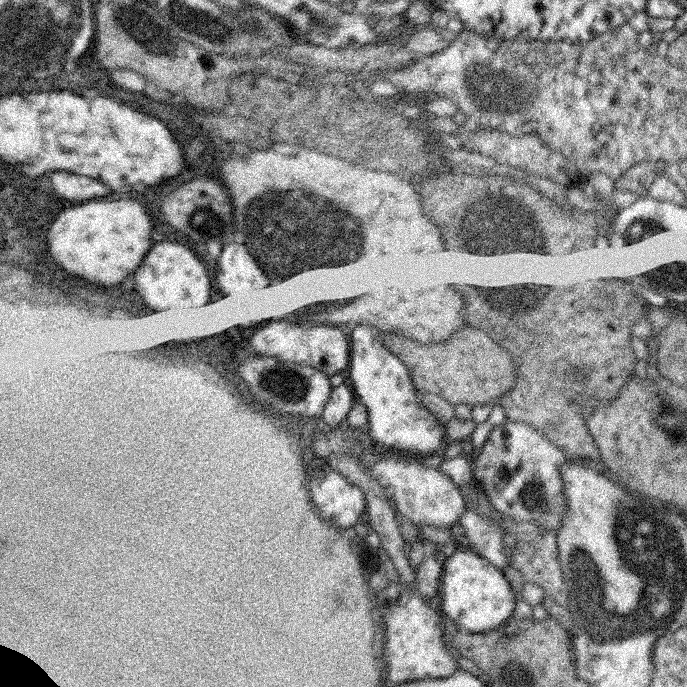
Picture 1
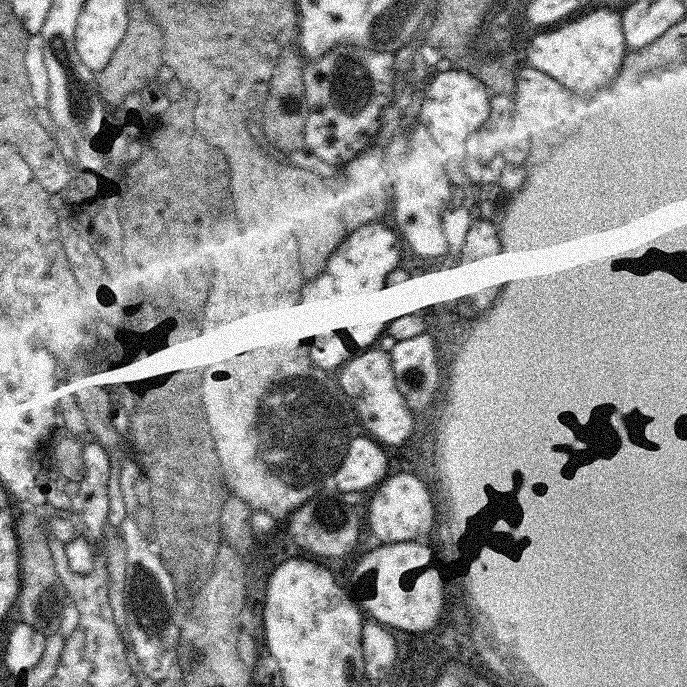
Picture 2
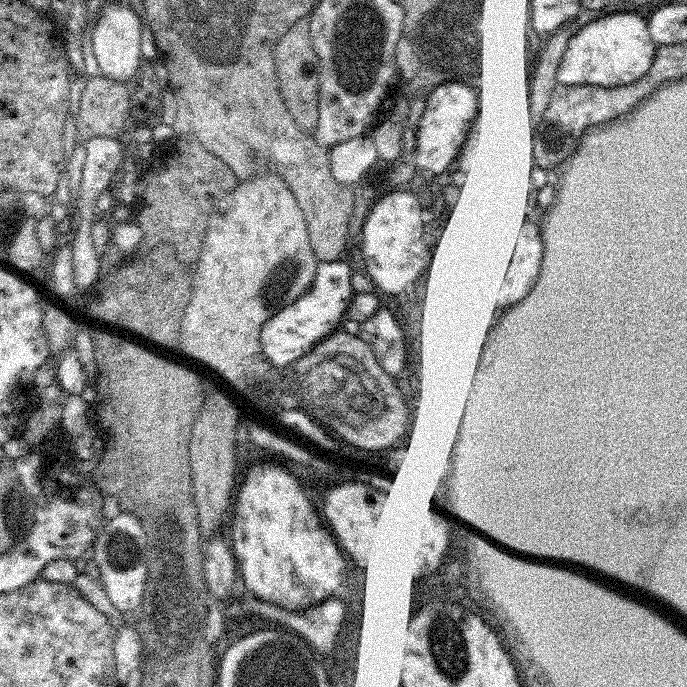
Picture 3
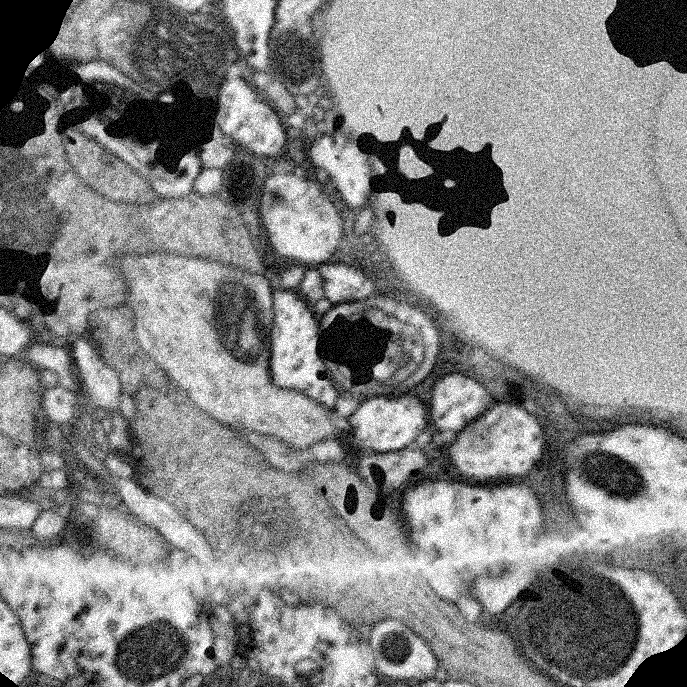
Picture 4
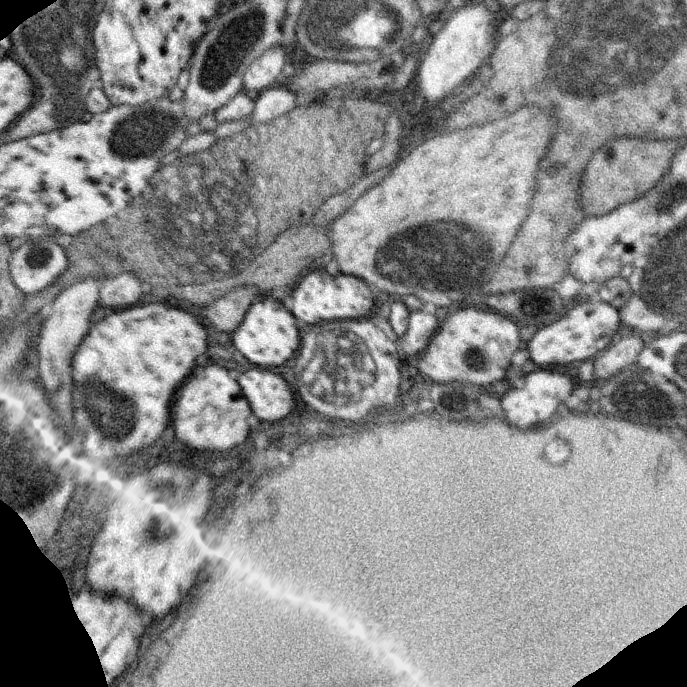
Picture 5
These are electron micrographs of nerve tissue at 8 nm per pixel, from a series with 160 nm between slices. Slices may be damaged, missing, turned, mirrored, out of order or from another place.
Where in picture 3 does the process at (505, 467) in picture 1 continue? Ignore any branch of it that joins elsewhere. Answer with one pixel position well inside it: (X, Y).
(356, 32)

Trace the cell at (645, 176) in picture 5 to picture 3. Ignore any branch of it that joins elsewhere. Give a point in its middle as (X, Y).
(298, 67)

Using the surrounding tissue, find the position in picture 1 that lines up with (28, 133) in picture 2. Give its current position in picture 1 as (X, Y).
(666, 185)

